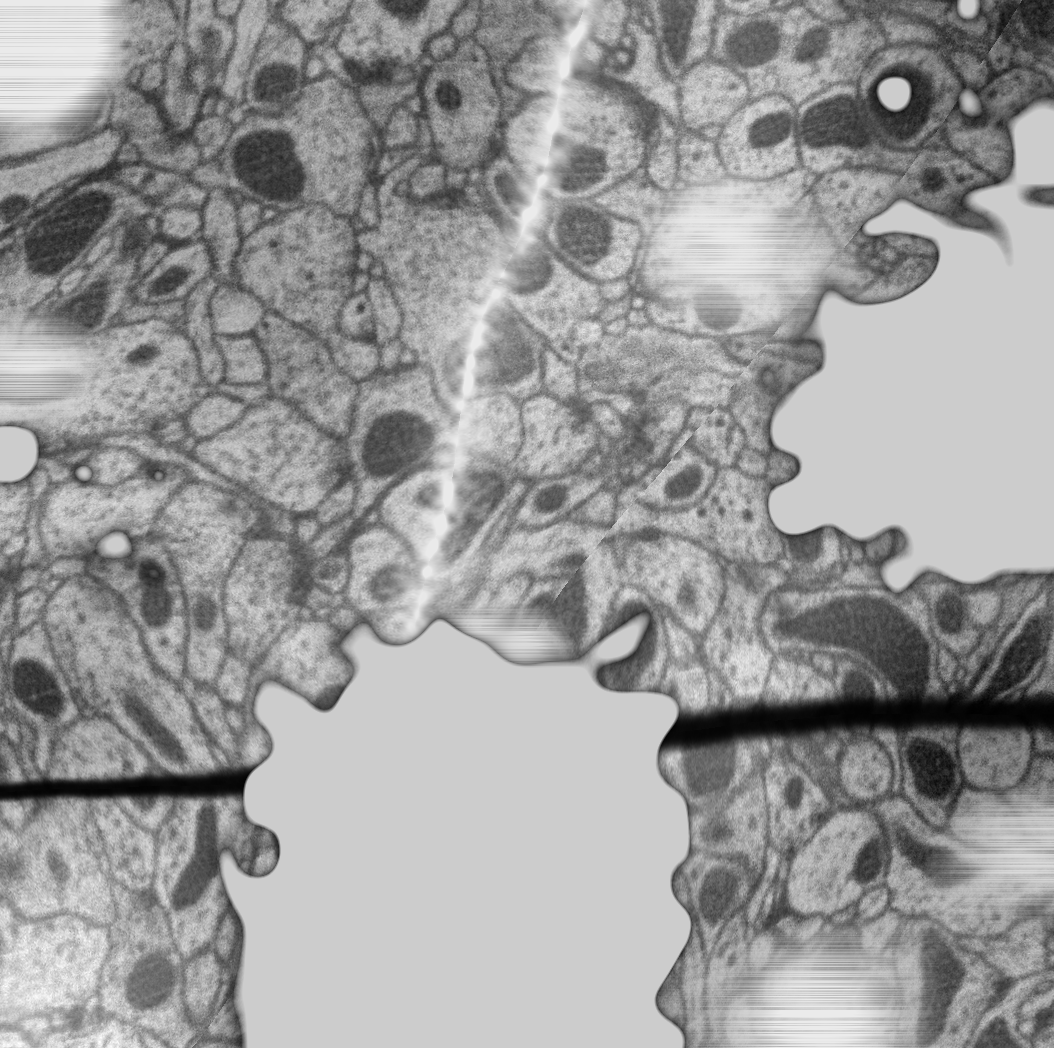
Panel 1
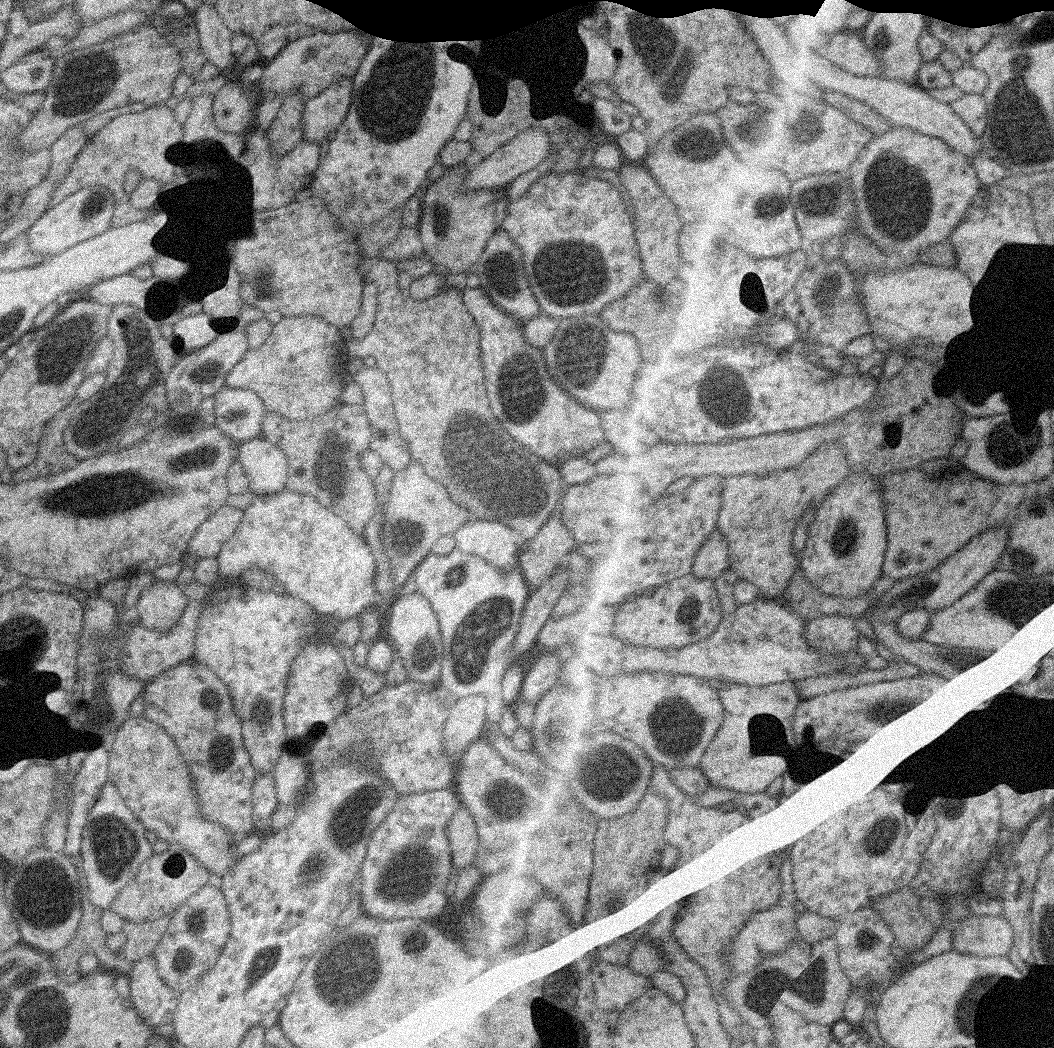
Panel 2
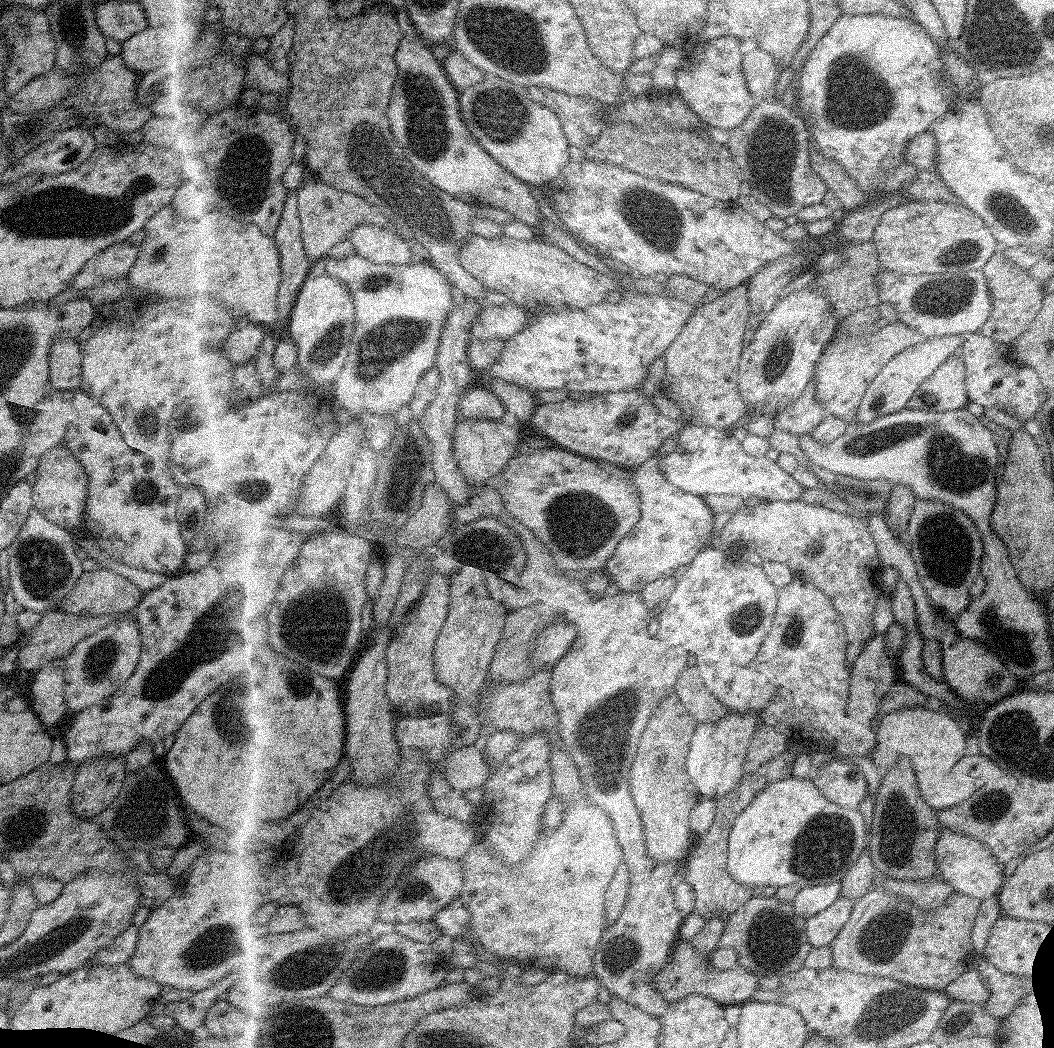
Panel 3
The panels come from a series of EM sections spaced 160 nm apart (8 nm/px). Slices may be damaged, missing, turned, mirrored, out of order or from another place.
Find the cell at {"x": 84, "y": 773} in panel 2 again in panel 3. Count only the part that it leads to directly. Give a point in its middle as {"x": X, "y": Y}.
{"x": 14, "y": 512}

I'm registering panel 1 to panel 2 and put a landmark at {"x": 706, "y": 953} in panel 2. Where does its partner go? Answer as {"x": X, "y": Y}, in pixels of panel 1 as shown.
{"x": 684, "y": 758}

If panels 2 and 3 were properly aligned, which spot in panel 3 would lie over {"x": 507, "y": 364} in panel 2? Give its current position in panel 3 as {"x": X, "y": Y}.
{"x": 413, "y": 92}

